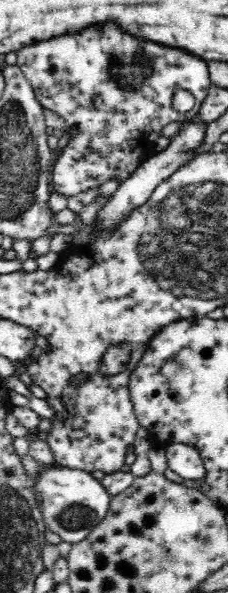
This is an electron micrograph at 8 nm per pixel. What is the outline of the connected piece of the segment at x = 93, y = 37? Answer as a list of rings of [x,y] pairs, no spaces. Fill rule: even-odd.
[[[117,21],[89,25],[73,33],[25,44],[18,51],[16,64],[31,83],[39,103],[63,117],[69,125],[71,138],[67,145],[58,150],[58,159],[52,172],[54,191],[67,197],[88,187],[99,187],[108,177],[119,177],[124,181],[143,163],[143,157],[151,157],[156,153],[153,145],[162,127],[173,121],[187,122],[197,118],[212,85],[208,62],[203,58],[159,42],[139,41],[139,36],[124,31]],[[179,90],[188,91],[195,98],[194,106],[185,113],[171,107],[172,97]]]

